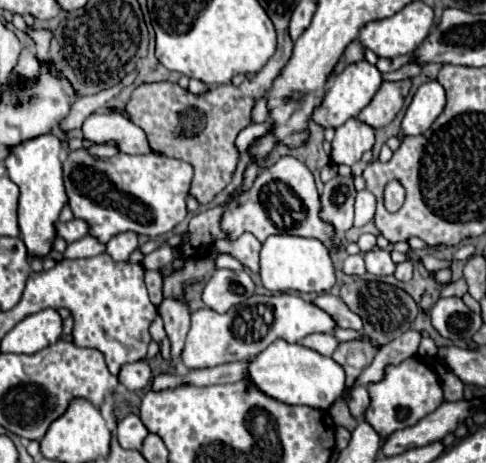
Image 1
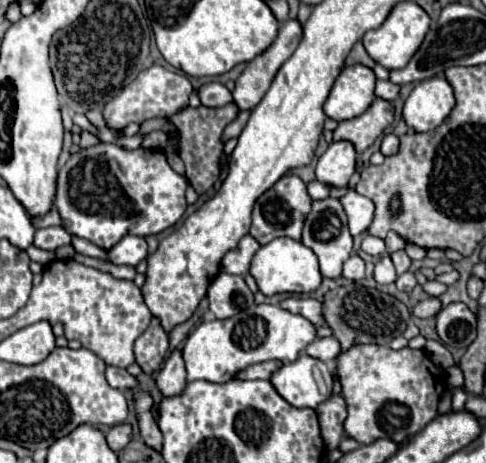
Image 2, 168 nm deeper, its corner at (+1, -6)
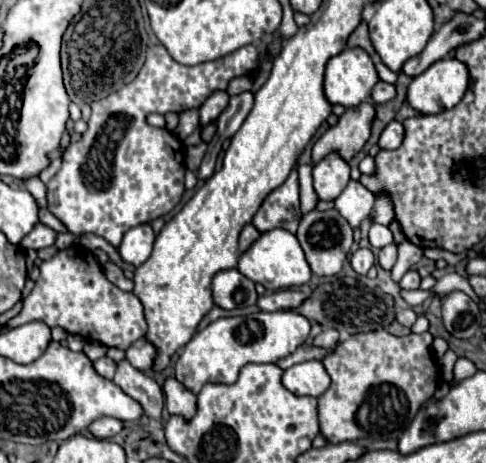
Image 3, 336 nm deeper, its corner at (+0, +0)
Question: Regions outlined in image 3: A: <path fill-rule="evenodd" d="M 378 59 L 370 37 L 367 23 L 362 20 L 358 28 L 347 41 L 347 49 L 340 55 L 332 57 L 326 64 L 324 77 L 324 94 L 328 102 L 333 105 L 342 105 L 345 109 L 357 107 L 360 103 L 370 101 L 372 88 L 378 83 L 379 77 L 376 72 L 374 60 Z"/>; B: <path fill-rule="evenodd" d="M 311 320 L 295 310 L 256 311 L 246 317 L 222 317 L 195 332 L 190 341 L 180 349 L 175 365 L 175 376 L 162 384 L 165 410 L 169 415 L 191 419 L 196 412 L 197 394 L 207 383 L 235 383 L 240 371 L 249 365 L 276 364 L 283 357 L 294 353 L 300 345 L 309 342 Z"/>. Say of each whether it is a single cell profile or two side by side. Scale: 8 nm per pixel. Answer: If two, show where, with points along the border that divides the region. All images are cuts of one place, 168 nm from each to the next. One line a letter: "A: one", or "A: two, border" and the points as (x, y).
A: two, border (347, 48), (359, 46), (374, 59)
B: two, border (175, 376), (185, 386), (196, 394)

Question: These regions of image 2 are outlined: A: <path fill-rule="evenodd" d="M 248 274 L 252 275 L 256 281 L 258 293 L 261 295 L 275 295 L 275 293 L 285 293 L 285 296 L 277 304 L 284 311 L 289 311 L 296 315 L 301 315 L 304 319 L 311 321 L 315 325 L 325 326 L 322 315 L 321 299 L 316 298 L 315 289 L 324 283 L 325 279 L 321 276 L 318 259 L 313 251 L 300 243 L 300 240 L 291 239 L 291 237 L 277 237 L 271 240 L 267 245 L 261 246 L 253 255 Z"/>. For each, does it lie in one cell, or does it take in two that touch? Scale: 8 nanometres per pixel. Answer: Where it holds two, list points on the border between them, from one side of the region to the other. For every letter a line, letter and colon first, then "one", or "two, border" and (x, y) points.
A: two, border (314, 295), (289, 294), (285, 296)

